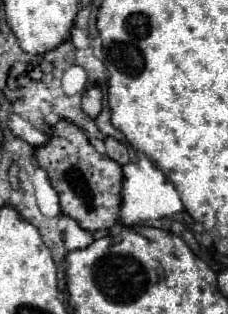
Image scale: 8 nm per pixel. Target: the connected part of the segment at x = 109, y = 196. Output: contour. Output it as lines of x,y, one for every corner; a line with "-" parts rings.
58,120
58,124
52,126
48,144
36,148
36,160
48,170
50,182
60,194
60,206
66,216
78,220
78,224
90,232
114,226
120,206
122,168
114,160
102,158
78,126

